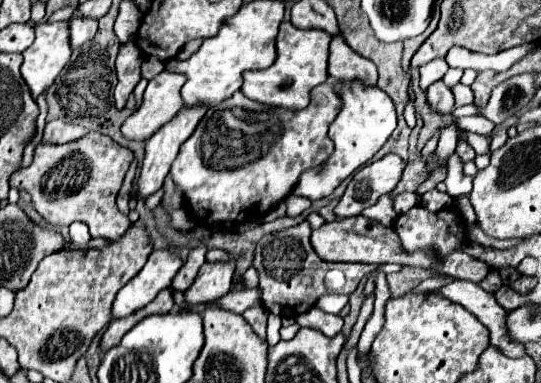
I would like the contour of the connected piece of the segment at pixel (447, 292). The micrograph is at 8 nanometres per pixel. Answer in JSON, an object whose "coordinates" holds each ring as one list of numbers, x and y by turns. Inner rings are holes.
{"coordinates":[[452,281,442,287,440,293,450,301,464,305,466,311,472,311,484,327,490,331,490,345,496,347,502,355,508,357,524,357,524,345,512,343,512,339,504,337,504,309,496,303,494,295,468,281]]}

